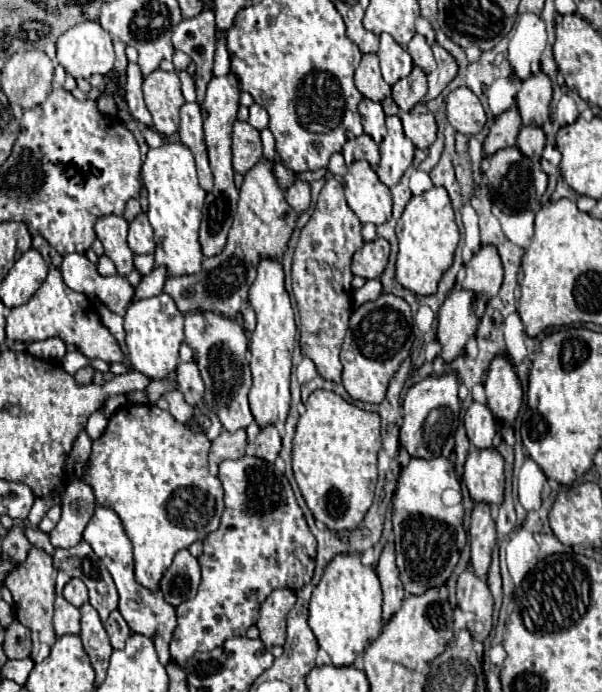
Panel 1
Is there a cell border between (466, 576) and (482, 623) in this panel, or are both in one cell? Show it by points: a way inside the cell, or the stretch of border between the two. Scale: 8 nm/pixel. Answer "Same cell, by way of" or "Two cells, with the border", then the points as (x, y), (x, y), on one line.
Same cell, by way of (481, 589)

